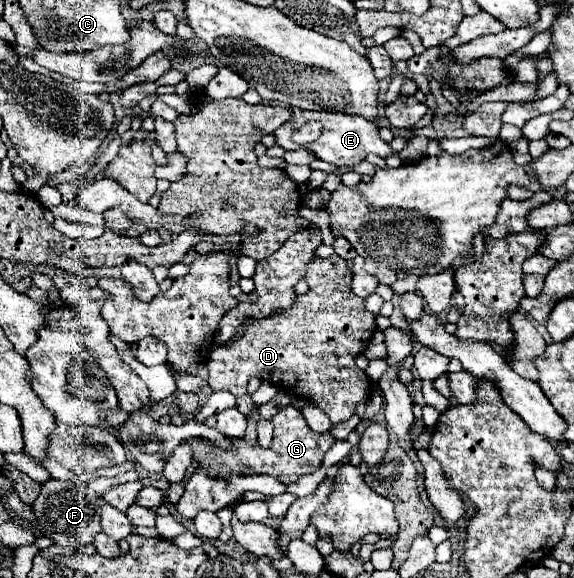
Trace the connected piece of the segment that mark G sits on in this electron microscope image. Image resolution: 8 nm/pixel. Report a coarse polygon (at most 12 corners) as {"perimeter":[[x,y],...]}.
{"perimeter":[[288,404],[268,448],[188,438],[208,476],[268,474],[284,484],[322,466],[336,442]]}

